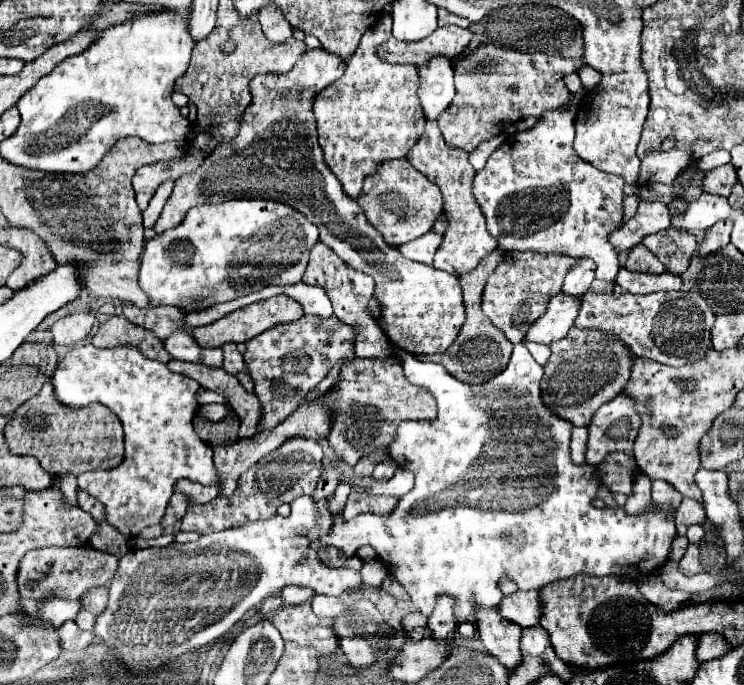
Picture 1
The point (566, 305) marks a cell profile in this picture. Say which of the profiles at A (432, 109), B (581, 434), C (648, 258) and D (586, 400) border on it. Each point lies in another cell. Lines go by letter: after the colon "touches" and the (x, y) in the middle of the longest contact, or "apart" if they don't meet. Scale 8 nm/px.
A: apart
B: apart
C: apart
D: touches (562, 337)

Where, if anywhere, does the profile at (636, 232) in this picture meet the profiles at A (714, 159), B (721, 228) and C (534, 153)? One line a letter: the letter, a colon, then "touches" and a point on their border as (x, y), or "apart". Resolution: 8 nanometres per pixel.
A: apart
B: apart
C: touches (610, 241)

